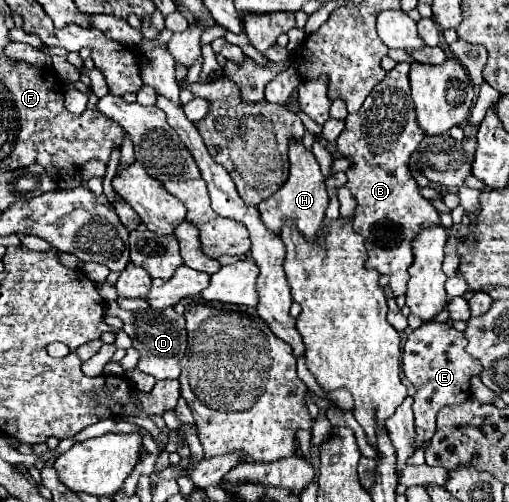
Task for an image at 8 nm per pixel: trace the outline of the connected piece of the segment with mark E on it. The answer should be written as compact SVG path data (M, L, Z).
M424 323L416 331L410 333L410 337L404 343L404 355L402 355L402 371L406 379L414 385L414 417L416 417L416 437L418 441L414 447L420 447L424 441L428 441L434 435L436 429L436 415L446 405L458 405L468 399L470 379L478 377L482 373L482 365L478 359L474 359L466 351L466 335L462 331L456 331L448 323Z

